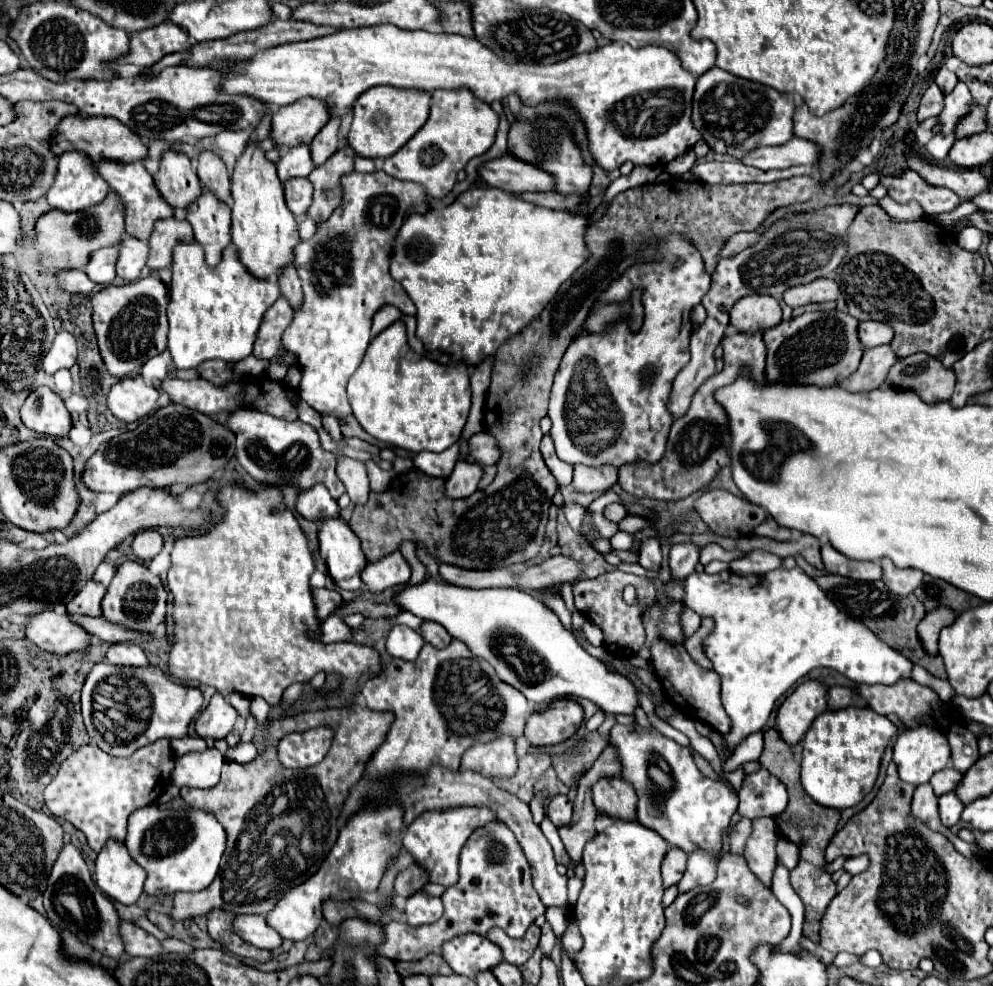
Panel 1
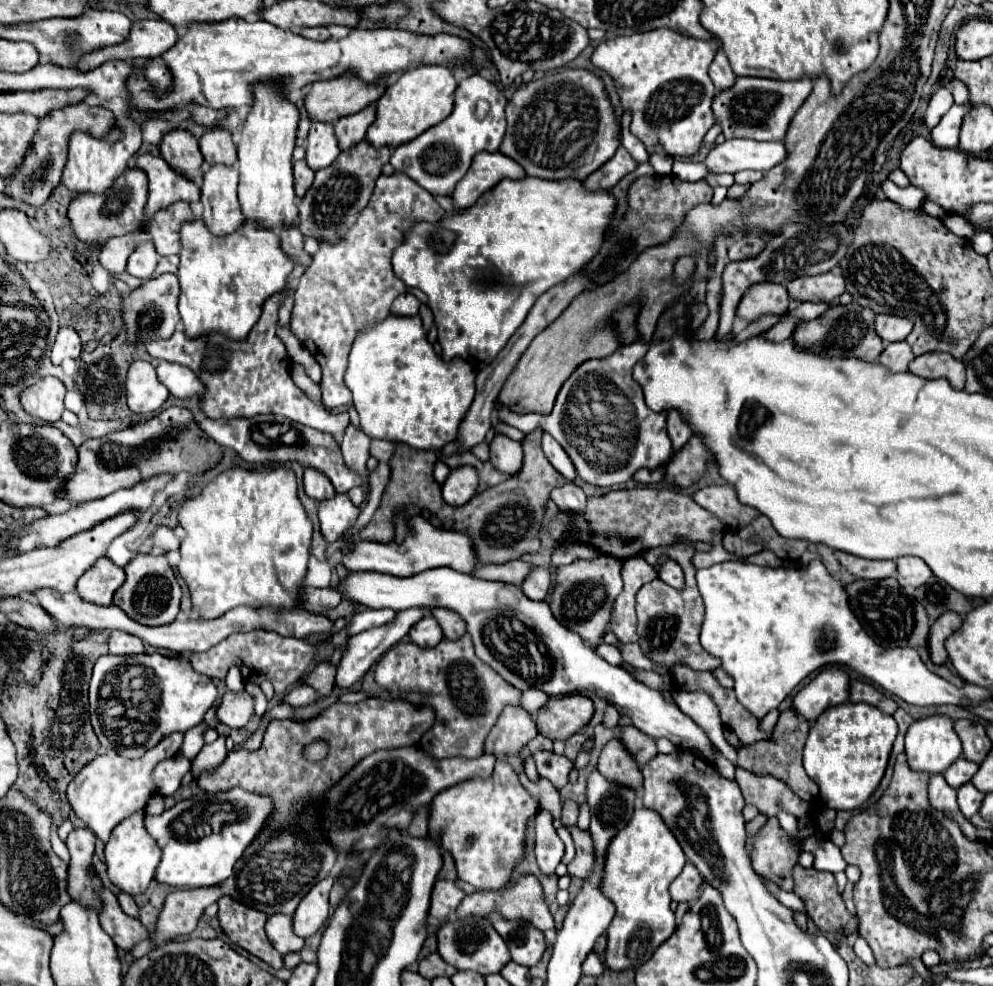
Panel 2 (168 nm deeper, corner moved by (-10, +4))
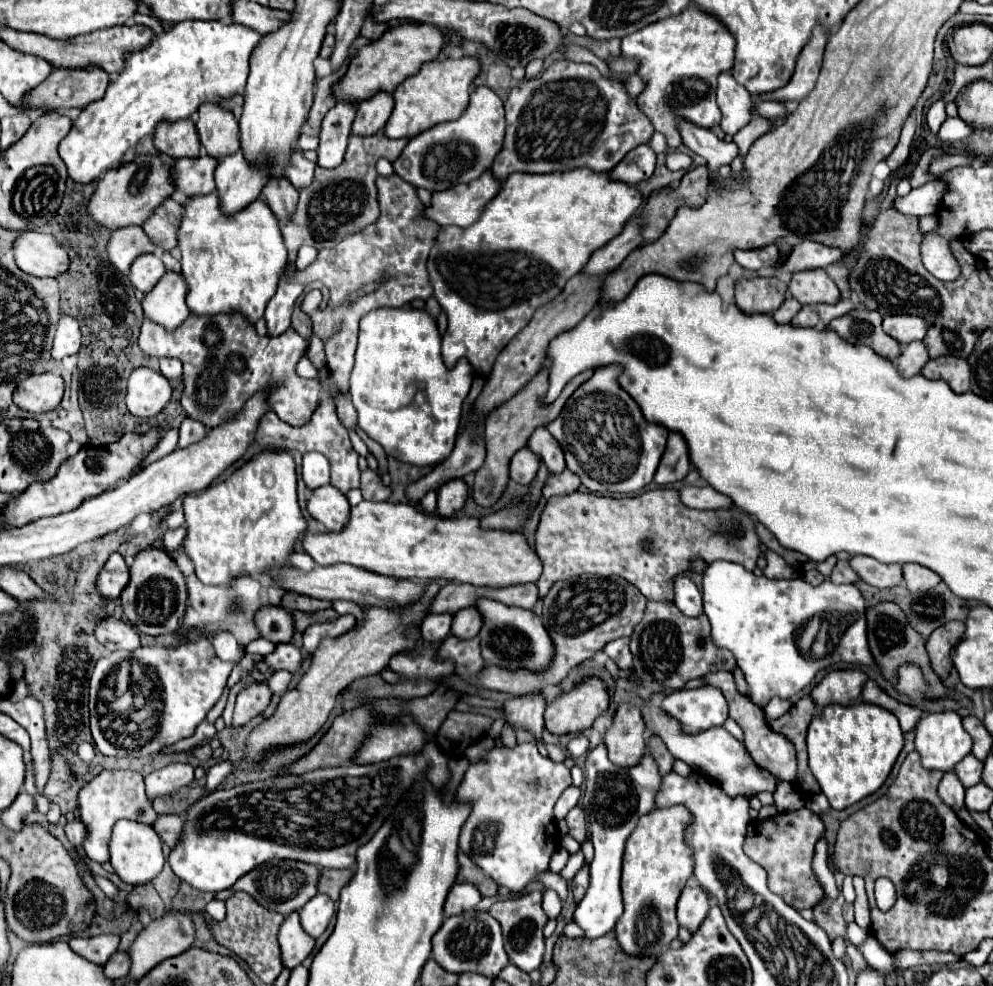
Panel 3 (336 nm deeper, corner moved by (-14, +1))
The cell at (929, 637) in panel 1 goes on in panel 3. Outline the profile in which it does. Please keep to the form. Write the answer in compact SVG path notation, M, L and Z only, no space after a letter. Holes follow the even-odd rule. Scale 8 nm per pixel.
M946 622L934 634L928 636L926 640L926 650L932 662L934 672L944 680L952 668L952 658L950 652L952 648L960 642L964 634L964 622Z

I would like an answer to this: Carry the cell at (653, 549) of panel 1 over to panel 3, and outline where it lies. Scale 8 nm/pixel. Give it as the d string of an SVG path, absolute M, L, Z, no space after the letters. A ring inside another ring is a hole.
M678 576L674 580L674 604L686 616L702 614L702 592L688 576Z

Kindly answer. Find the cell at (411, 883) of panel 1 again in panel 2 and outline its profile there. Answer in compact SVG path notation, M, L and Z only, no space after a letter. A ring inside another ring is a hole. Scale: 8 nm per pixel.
M444 849L442 851L442 857L444 857L444 865L442 865L442 871L438 875L438 879L448 879L448 881L456 881L458 875L456 875L456 865L454 865L454 859L452 855Z

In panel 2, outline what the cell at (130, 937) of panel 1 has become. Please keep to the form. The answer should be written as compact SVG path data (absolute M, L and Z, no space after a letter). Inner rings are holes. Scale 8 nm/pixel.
M100 887L100 889L96 889L96 895L102 903L100 925L112 937L116 947L128 951L128 949L132 949L132 945L136 945L148 937L148 931L144 929L144 925L138 919L128 917L120 909L116 895L110 889Z

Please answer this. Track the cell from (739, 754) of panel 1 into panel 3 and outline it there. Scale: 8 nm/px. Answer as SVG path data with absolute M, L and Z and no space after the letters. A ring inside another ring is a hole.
M772 698L772 700L768 702L768 706L764 708L768 720L776 720L776 718L780 718L780 716L786 714L788 710L790 710L790 702L788 702L788 700L782 700L782 698Z

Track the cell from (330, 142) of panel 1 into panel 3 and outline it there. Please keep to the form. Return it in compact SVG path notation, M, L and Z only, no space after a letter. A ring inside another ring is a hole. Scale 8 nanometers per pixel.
M380 92L372 96L370 100L364 100L358 104L356 118L352 122L352 134L356 136L372 136L384 128L394 108L392 94Z

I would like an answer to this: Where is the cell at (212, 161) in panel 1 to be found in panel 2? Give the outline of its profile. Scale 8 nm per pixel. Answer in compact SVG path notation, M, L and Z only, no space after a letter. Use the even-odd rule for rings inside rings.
M224 127L206 129L204 135L200 137L200 151L204 155L204 161L208 161L210 165L236 163L236 145L232 141L232 133Z

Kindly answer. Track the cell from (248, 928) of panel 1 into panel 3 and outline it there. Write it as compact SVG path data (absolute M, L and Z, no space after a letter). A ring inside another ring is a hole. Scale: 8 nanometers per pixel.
M292 912L284 918L280 926L280 948L282 948L282 962L286 968L296 968L312 952L314 938L310 938L302 930L298 912Z

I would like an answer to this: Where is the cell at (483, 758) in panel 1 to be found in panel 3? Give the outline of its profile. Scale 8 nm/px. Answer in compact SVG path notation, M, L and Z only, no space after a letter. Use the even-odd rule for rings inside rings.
M528 694L528 696L516 696L508 702L504 702L504 712L506 712L506 722L514 730L524 730L534 734L538 742L542 742L542 732L544 732L544 708L546 702L538 694Z

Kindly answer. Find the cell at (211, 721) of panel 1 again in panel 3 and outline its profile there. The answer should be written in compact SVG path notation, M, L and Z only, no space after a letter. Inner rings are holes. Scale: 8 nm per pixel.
M254 682L252 686L244 688L238 698L236 698L236 708L234 708L234 722L232 726L244 726L248 724L252 718L256 718L258 714L262 714L266 710L266 706L270 704L272 692L264 682Z

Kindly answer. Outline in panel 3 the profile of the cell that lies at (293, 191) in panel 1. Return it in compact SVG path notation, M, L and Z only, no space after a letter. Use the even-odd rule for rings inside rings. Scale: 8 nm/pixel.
M296 150L296 152L292 154L290 166L288 166L288 170L286 170L286 178L288 178L298 190L302 190L302 188L310 186L310 182L314 180L314 168L316 168L316 164L310 162L310 160L306 160L306 158L302 156L302 152Z

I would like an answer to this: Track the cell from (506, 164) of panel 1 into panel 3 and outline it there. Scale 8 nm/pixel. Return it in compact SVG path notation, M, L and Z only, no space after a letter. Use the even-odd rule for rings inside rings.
M486 170L482 178L466 186L452 186L444 192L432 194L432 206L426 208L426 216L440 226L460 226L468 228L480 218L484 206L498 194L502 182L494 178L492 170Z

